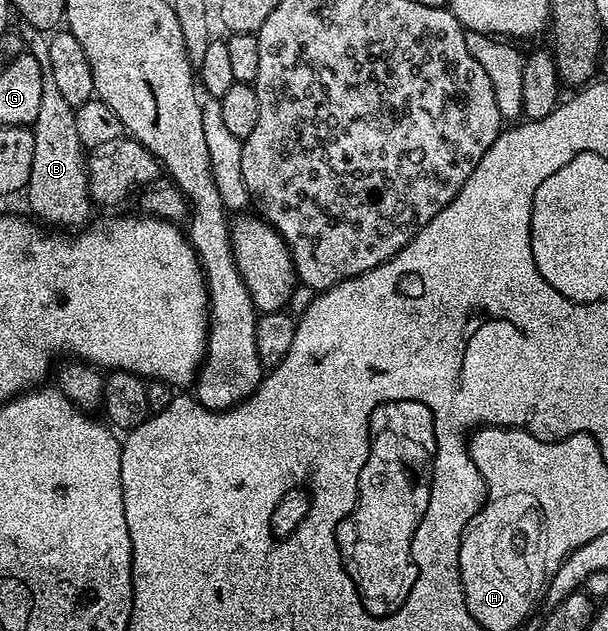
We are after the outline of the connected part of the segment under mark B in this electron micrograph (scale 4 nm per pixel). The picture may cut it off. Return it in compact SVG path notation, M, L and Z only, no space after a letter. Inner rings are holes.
M49 70L42 74L40 109L31 129L34 134L33 163L25 197L32 212L48 225L84 227L92 219L93 209L88 190L85 149L78 137L75 109L59 93Z

